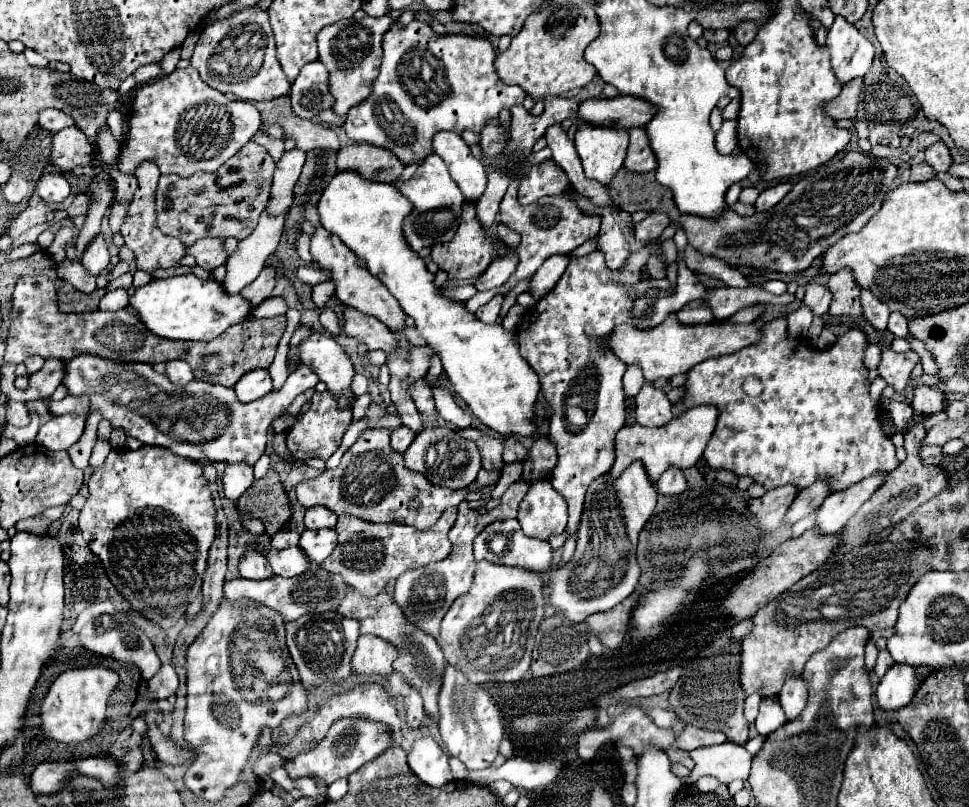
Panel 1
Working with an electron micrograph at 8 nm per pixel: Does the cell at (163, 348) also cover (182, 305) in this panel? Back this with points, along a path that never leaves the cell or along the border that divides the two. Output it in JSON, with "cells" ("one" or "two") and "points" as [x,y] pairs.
{"cells":"two","points":[[136,316],[150,333],[162,339],[184,341],[212,341],[213,338],[219,337],[226,331],[228,327],[249,318]]}

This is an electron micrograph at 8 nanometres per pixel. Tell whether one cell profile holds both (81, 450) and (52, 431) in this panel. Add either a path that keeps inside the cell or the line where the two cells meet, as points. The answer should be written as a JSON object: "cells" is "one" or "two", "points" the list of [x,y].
{"cells":"two","points":[[67,452],[84,434],[87,416]]}

